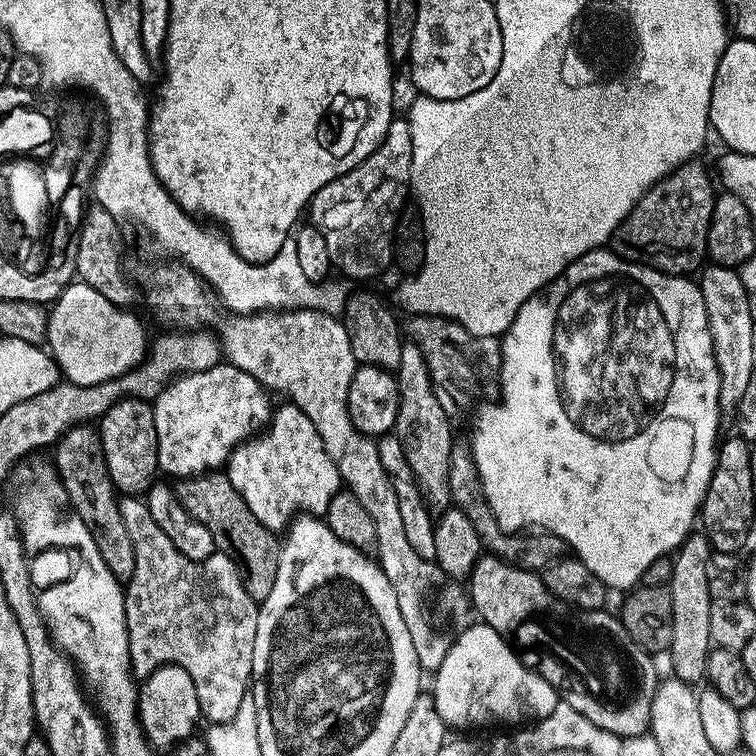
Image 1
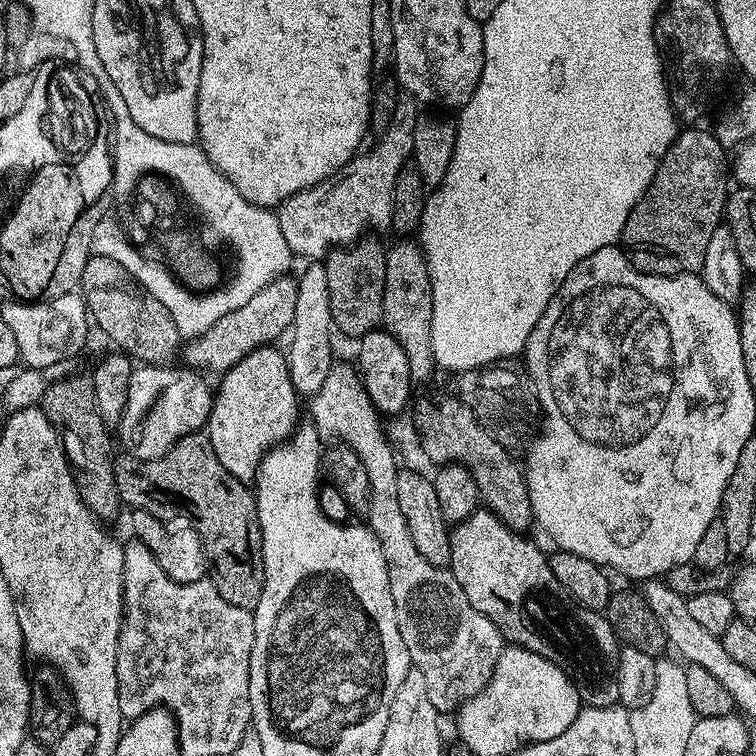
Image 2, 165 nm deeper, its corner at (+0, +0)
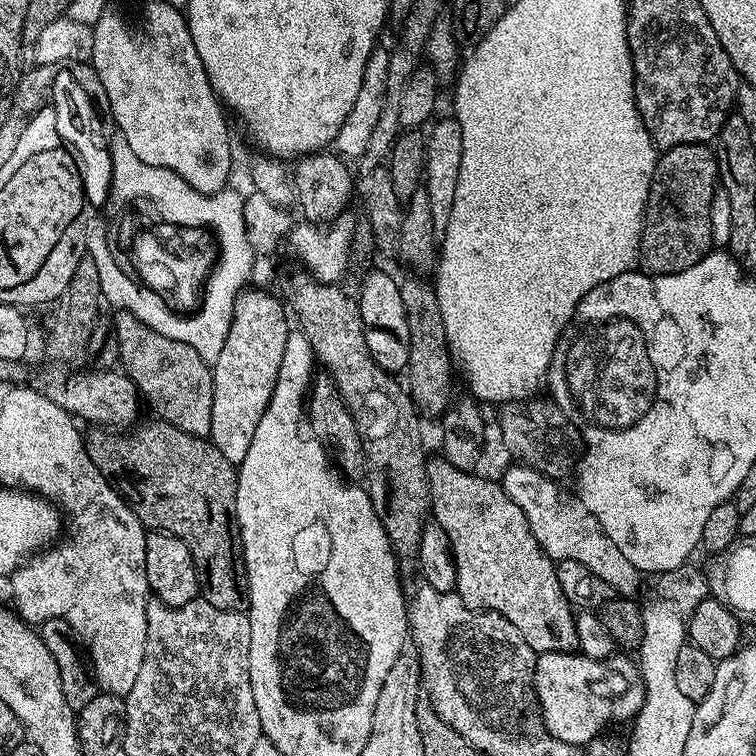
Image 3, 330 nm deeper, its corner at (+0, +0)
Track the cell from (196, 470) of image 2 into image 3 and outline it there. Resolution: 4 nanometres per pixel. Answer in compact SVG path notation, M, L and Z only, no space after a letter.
M152 418L149 424L139 424L131 430L93 427L92 433L84 436L90 462L94 462L101 474L112 481L116 491L136 511L136 517L145 529L169 532L186 542L186 550L190 550L190 558L194 558L194 570L203 600L210 602L210 606L218 606L218 610L244 612L248 606L248 577L244 571L240 530L236 526L237 465L222 458L222 450L215 448L211 439L186 434L186 430L178 430L178 426L170 426L170 422L159 418Z

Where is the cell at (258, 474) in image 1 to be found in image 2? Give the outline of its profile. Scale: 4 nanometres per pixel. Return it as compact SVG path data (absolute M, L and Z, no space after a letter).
M276 346L254 349L234 367L224 372L219 380L220 389L217 387L214 392L206 435L210 438L210 446L214 446L214 454L218 454L218 462L222 462L222 466L226 466L226 470L230 470L234 478L245 482L255 481L256 473L260 470L260 463L264 461L264 455L268 453L269 448L283 444L289 439L298 427L298 421L301 419L300 412L302 416L302 404L300 408L301 401L298 399L294 382L290 378L287 355L281 349L279 352Z

